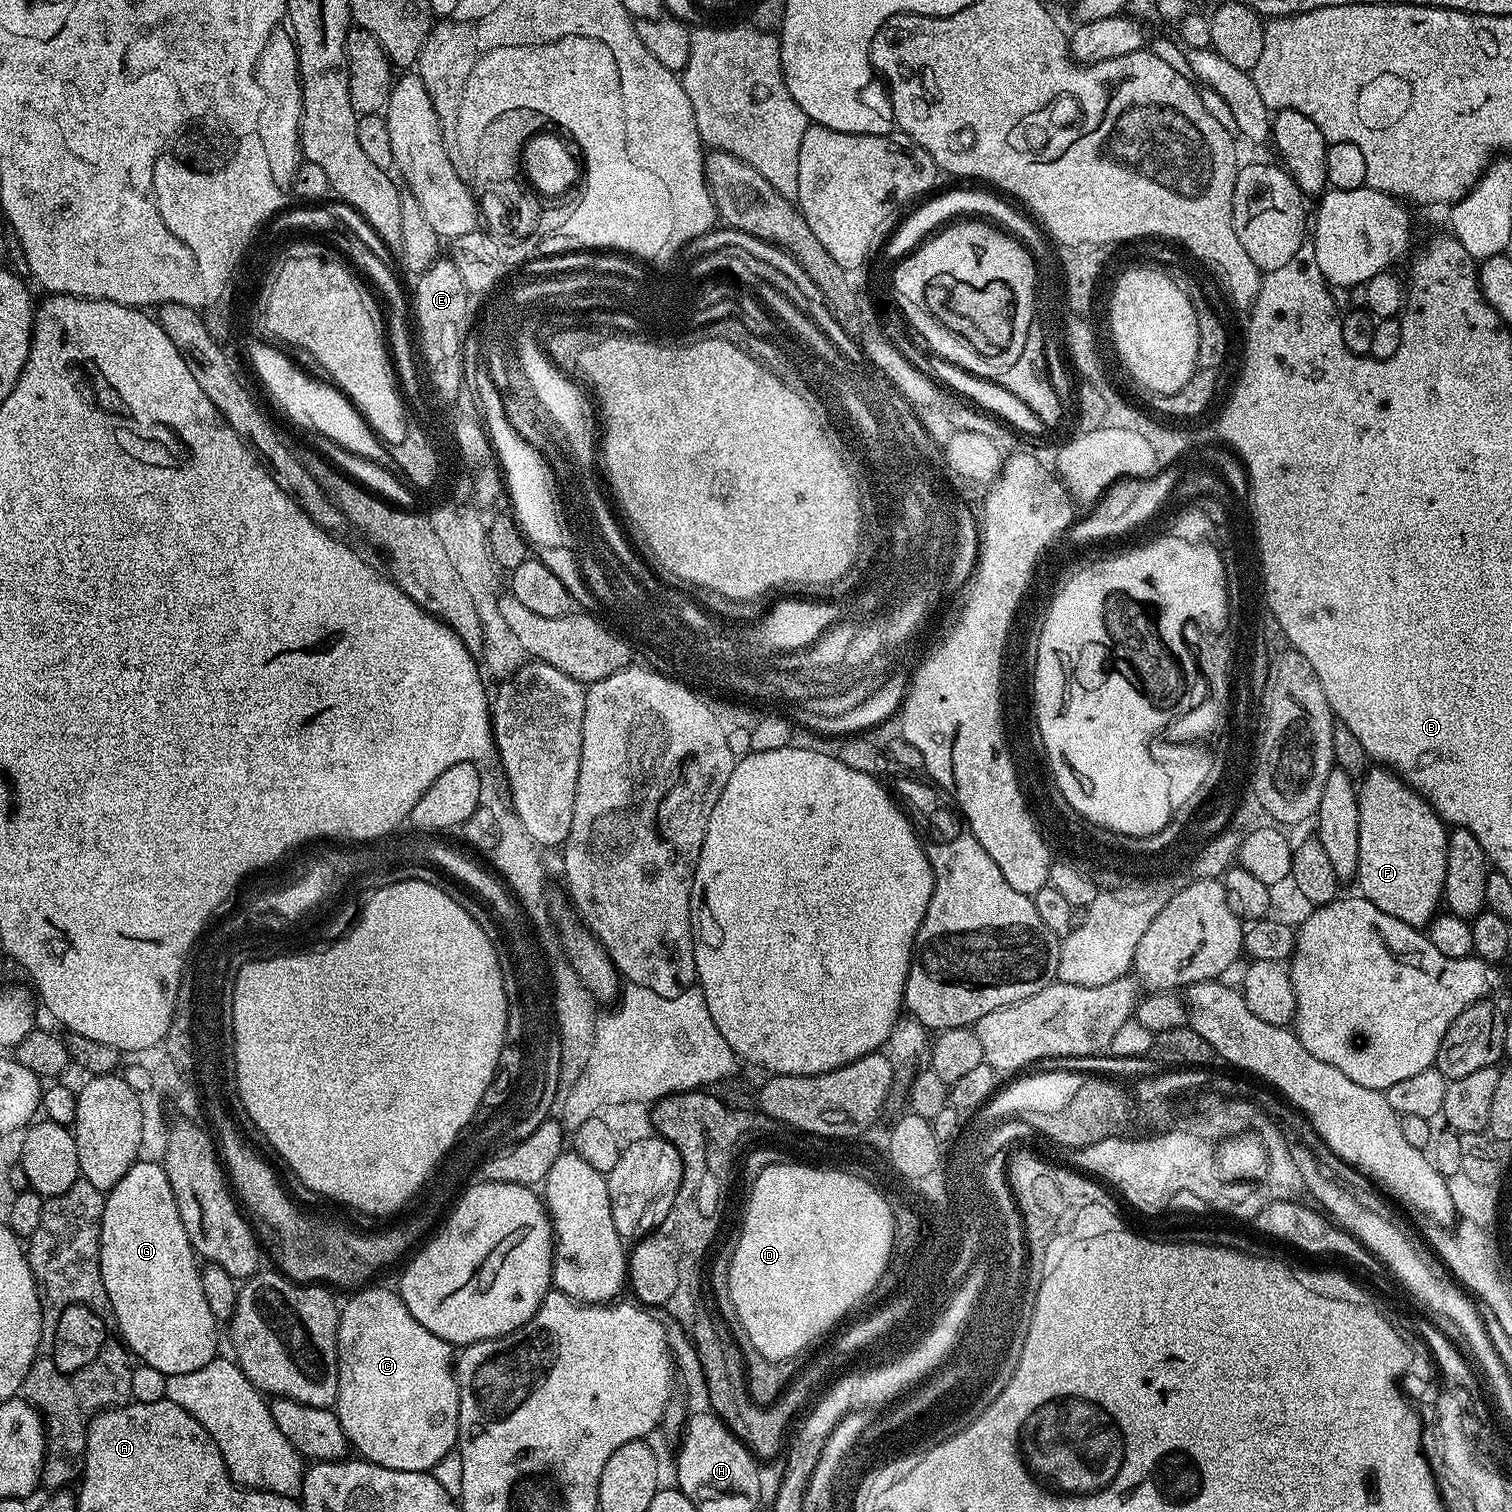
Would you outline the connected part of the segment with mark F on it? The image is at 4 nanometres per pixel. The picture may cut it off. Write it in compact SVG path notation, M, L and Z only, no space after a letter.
M1372 766L1364 772L1358 784L1358 866L1354 877L1360 883L1359 895L1374 902L1382 914L1398 918L1412 928L1423 929L1432 923L1441 907L1446 882L1446 854L1448 833L1440 815L1432 809L1428 799L1405 784L1395 772L1384 766Z

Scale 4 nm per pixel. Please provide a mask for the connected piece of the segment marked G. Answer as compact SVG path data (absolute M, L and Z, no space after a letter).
M137 1159L130 1170L126 1170L122 1182L115 1184L105 1195L100 1223L100 1269L120 1338L139 1363L154 1366L154 1370L169 1377L202 1370L206 1362L217 1359L218 1321L210 1310L210 1302L206 1302L202 1268L192 1249L192 1239L186 1234L186 1226L182 1226L178 1202L174 1190L170 1190L163 1163Z

